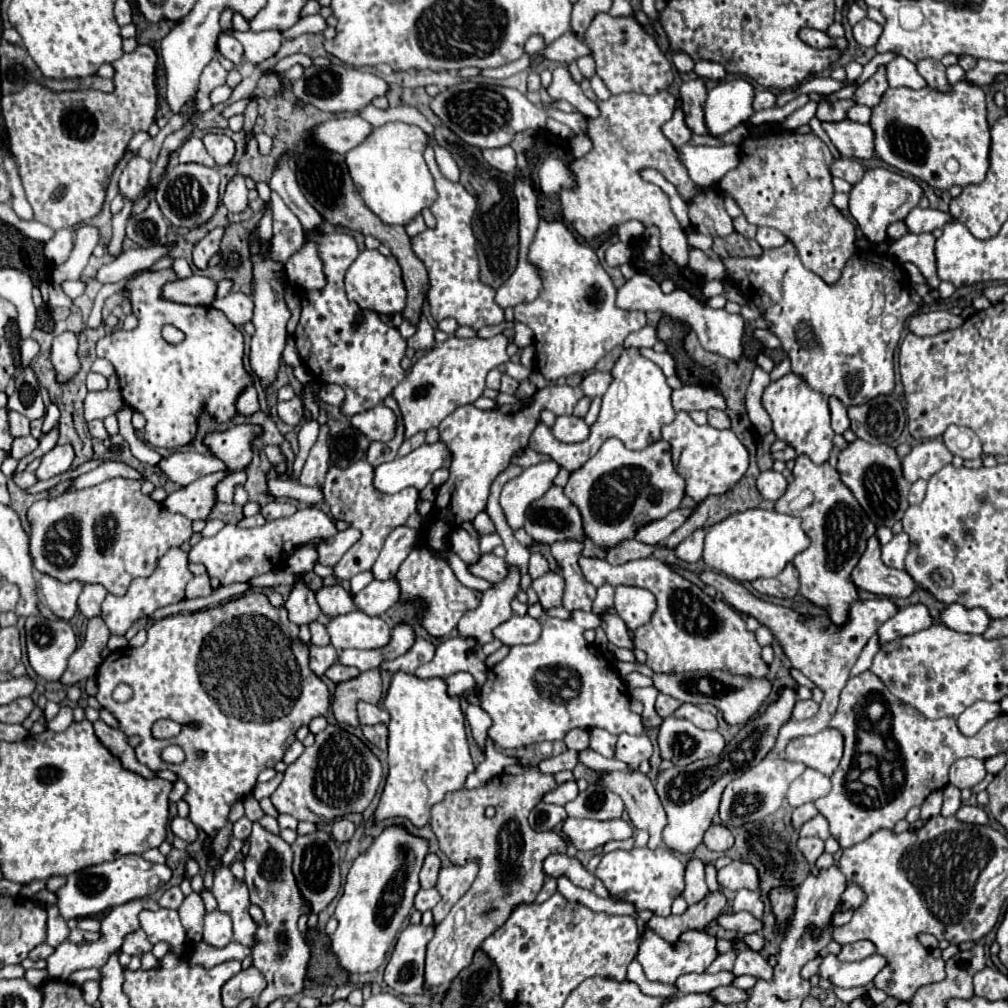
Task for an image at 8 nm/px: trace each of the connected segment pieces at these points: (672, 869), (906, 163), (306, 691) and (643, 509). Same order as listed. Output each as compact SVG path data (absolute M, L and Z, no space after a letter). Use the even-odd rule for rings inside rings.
M659 846L655 850L651 848L631 848L631 850L615 850L609 854L603 854L595 876L603 880L603 884L609 888L613 898L627 900L635 904L637 910L653 910L657 916L669 916L671 914L671 902L675 896L679 896L685 888L683 884L683 862L675 858L675 854Z
M957 82L951 86L949 92L941 92L935 88L889 88L881 102L873 108L871 116L871 128L875 132L875 154L887 162L889 166L895 166L897 170L911 174L917 180L923 180L931 188L937 190L949 190L951 186L969 186L983 182L989 166L989 148L991 148L991 136L989 136L989 124L987 124L987 112L985 112L985 92L971 84L971 82ZM947 158L955 158L959 162L959 170L955 174L945 170Z
M247 592L217 608L161 618L147 628L147 642L143 646L115 650L99 666L99 692L95 698L103 708L117 716L119 728L125 734L141 736L141 744L135 748L141 764L153 772L171 770L189 786L183 796L191 808L189 820L211 836L225 826L229 808L253 792L259 772L275 766L275 762L283 758L289 736L293 736L295 728L309 724L315 716L325 716L329 710L329 690L325 682L311 672L309 646L297 638L297 632L299 626L287 618L283 606L273 608L263 592ZM117 684L129 684L133 688L129 702L119 704L111 700ZM163 718L183 724L183 730L169 740L153 738L151 726ZM191 720L199 722L197 730L185 726ZM171 744L179 744L185 750L187 758L183 764L165 764L161 760L161 750ZM197 750L205 756L197 758Z
M609 438L591 460L571 474L565 494L581 510L587 538L609 548L631 538L639 526L677 510L685 496L685 482L673 466L669 442L659 440L645 450L627 450L621 440Z

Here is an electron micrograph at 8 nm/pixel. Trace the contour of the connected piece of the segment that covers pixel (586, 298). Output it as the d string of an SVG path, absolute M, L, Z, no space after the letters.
M539 220L539 228L529 246L527 260L539 270L543 288L535 302L515 306L515 322L523 322L533 330L535 350L537 350L537 368L545 380L591 370L609 350L613 350L615 346L621 346L623 340L631 332L637 332L639 328L647 324L645 312L627 312L615 306L617 288L613 280L609 278L609 274L603 270L601 262L597 260L595 250L577 242L563 222Z

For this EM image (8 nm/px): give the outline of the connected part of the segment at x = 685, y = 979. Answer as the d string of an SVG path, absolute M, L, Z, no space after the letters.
M717 972L717 974L683 974L677 978L679 994L693 994L693 992L711 992L717 986L729 986L733 984L735 974L733 972Z

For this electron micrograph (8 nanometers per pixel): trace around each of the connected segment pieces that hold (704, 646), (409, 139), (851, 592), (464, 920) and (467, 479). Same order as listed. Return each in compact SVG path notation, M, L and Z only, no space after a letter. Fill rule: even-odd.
M579 556L579 566L585 574L585 578L593 584L593 586L601 586L601 584L633 584L633 586L641 586L647 588L649 592L653 592L657 600L657 608L651 616L651 620L643 626L639 626L633 632L633 642L637 648L641 648L647 654L647 666L653 672L689 672L689 670L727 670L729 674L743 674L747 678L765 678L769 672L769 666L763 662L761 658L761 646L755 640L755 634L747 630L743 616L731 608L725 600L719 598L711 598L707 596L699 586L695 586L693 582L685 580L683 576L679 576L675 570L671 570L667 564L663 564L657 558L643 558L643 560L631 560L627 564L621 566L611 566L605 560L599 558L587 558L587 556Z
M387 122L385 126L373 128L373 132L353 150L345 154L345 162L349 168L349 174L355 182L355 188L359 190L363 202L385 222L385 224L407 224L413 216L417 216L423 208L429 208L437 192L433 188L433 176L423 160L423 152L427 148L427 134L419 126L411 126L405 122Z
M797 456L793 482L787 486L787 492L775 502L775 512L801 516L803 530L811 538L809 548L799 552L793 560L801 580L801 596L813 606L825 610L835 626L845 626L847 610L859 600L859 592L851 582L851 570L859 562L867 538L875 534L873 522L867 518L851 490L841 482L839 472L829 462L815 466L807 456Z
M527 766L523 774L499 774L491 778L487 786L451 792L443 802L431 808L431 828L439 838L443 854L457 866L465 866L469 860L477 858L479 874L467 894L435 926L435 936L427 944L427 986L439 988L451 984L453 978L471 964L475 950L481 948L485 938L499 930L517 906L535 902L547 880L547 874L543 874L543 860L551 854L563 854L567 842L557 832L535 832L527 816L539 800L555 788L553 776L541 774L535 766ZM487 806L495 808L493 818L485 816Z
M593 372L587 378L583 378L581 384L577 386L547 386L535 392L533 402L513 416L505 416L501 410L479 410L473 404L461 406L455 412L451 412L441 424L439 424L439 434L441 442L447 444L447 448L453 454L451 462L451 476L449 480L439 486L437 490L437 500L435 500L435 516L439 512L439 518L449 522L449 524L463 524L471 522L477 512L485 510L487 496L489 496L489 486L495 480L499 472L503 472L511 460L511 456L527 446L527 440L533 432L533 428L539 424L539 414L543 408L551 410L557 416L571 415L573 406L577 404L579 398L595 398L603 396L607 386L611 384L611 374L609 372Z

